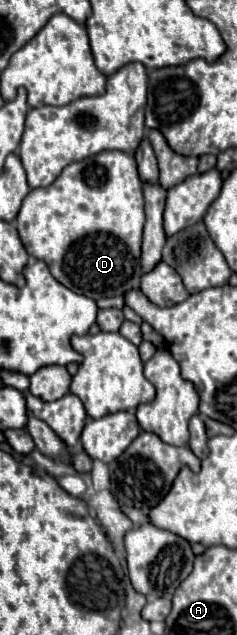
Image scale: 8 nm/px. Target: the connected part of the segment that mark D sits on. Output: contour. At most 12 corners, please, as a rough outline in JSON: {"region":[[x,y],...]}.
{"region":[[127,152],[25,196],[17,232],[57,282],[137,290],[145,224]]}

